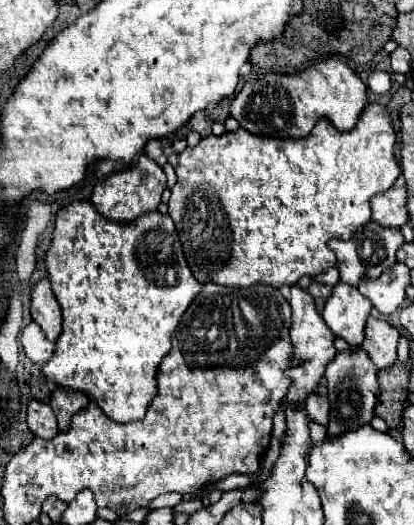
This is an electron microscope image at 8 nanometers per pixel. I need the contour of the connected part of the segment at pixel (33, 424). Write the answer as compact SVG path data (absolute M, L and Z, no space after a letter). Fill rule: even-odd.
M39 400L29 402L27 426L37 438L43 438L43 440L51 440L59 432L57 430L57 420L53 416L53 410L49 408L49 404L43 404Z

